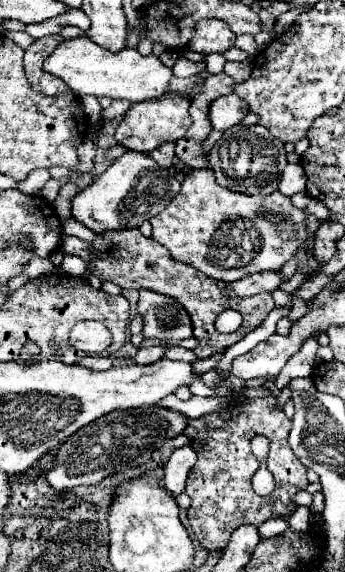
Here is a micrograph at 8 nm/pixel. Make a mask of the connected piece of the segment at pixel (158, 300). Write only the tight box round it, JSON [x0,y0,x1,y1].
[137,290,193,342]

